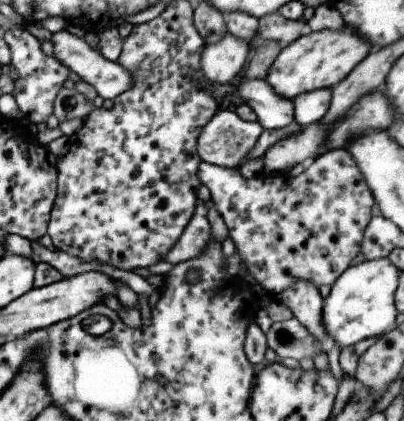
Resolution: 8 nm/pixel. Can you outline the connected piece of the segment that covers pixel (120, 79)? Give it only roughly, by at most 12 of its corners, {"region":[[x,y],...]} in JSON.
{"region":[[53,34],[53,56],[95,87],[98,101],[129,91],[133,77],[84,38]]}

